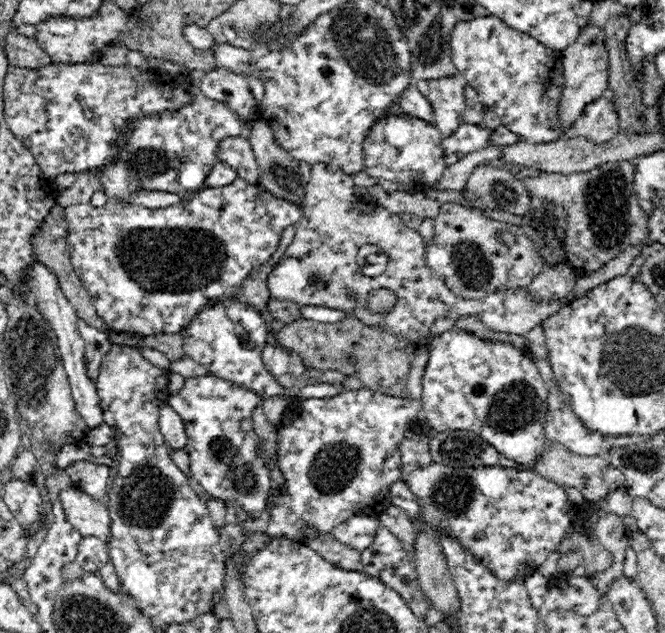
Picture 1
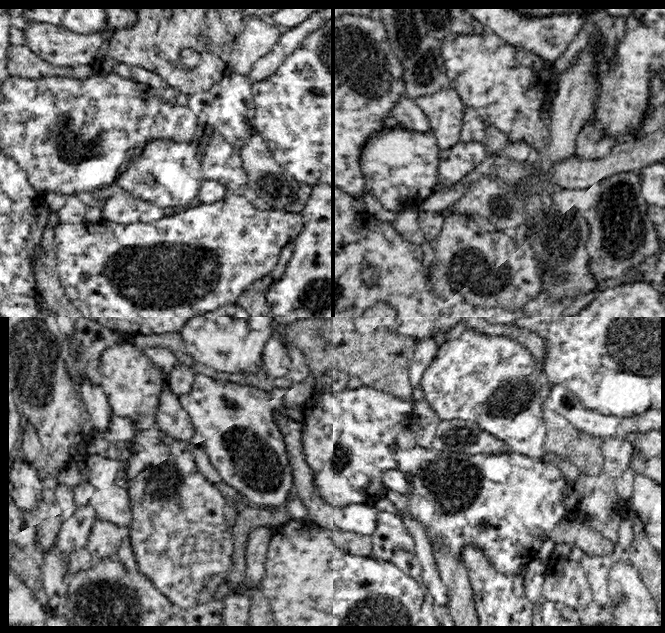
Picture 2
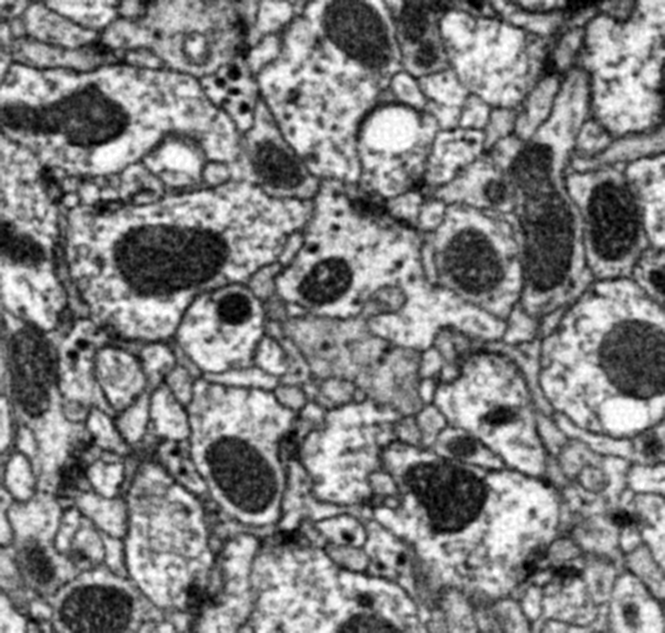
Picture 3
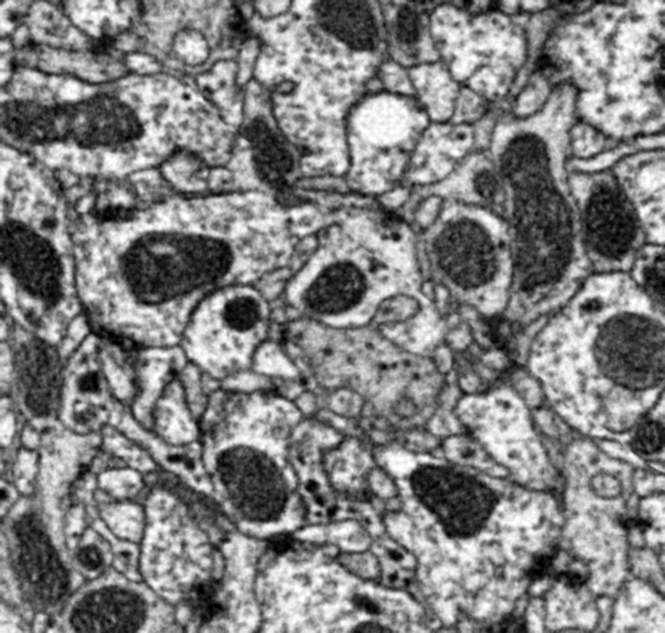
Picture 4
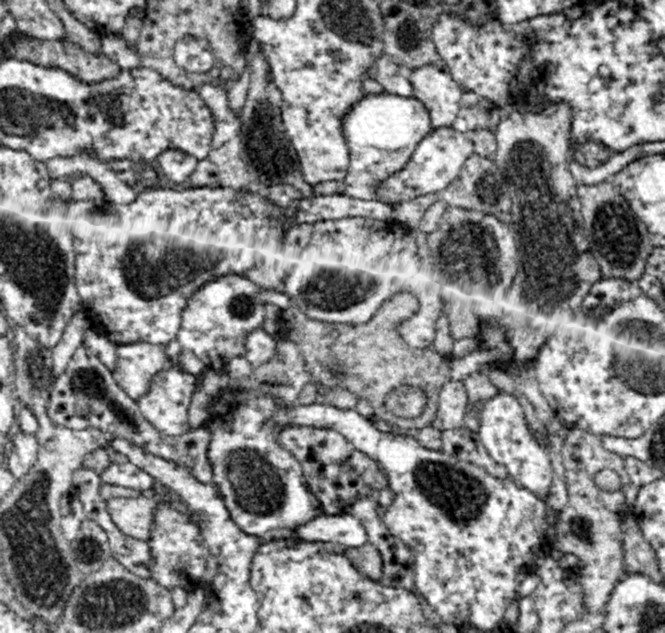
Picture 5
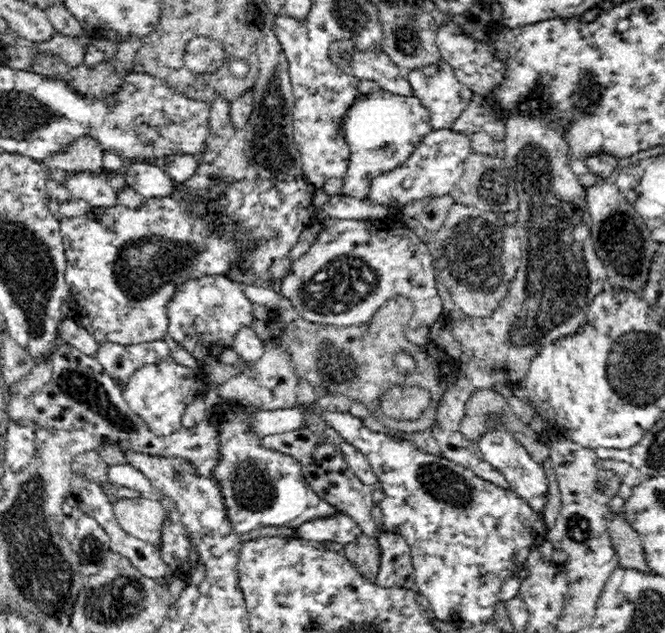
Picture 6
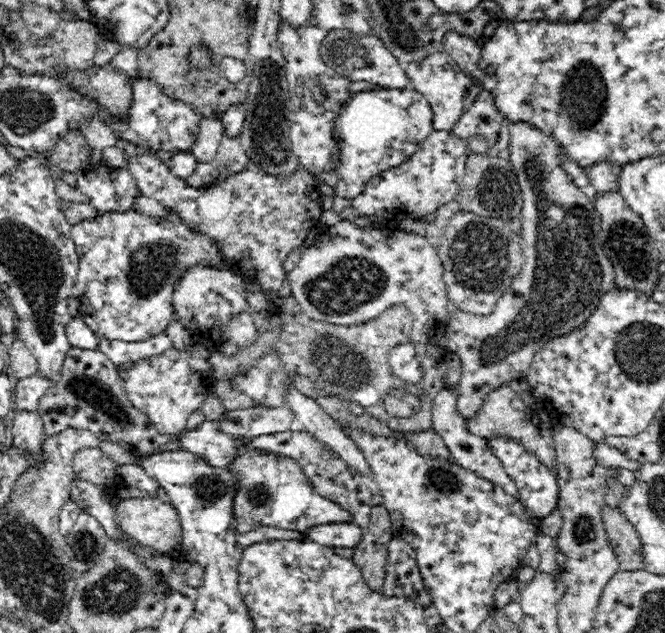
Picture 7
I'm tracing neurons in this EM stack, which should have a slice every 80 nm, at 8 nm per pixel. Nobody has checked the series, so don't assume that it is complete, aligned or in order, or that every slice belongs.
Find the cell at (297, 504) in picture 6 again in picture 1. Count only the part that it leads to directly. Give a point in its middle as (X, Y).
(223, 448)

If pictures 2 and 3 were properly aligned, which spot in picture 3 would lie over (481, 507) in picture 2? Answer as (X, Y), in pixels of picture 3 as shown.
(479, 520)

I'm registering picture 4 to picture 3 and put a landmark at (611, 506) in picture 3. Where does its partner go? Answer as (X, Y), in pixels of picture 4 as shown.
(618, 512)

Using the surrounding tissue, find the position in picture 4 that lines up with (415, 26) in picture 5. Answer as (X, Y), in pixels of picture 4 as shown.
(413, 21)

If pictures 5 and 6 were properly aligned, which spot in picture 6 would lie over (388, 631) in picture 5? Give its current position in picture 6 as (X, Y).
(381, 626)

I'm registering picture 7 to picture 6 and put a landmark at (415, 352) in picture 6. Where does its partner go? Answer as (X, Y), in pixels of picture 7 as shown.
(415, 351)

